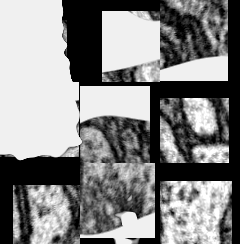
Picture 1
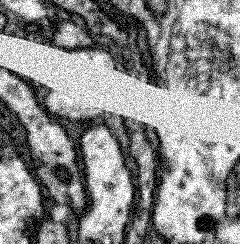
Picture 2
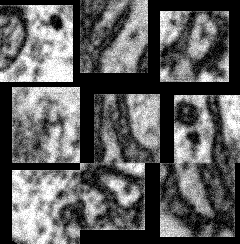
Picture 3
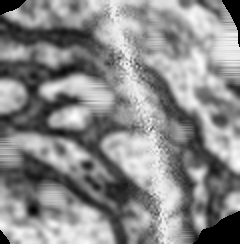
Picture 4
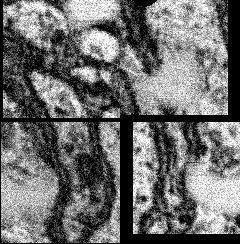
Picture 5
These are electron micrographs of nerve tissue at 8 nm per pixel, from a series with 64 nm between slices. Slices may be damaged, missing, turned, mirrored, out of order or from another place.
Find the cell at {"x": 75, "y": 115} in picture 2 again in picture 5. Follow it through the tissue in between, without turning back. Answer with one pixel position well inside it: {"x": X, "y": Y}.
{"x": 86, "y": 74}

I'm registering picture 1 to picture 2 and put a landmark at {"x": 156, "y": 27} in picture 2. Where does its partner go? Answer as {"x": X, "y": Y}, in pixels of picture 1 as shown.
{"x": 214, "y": 17}

